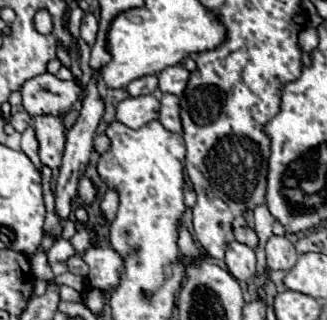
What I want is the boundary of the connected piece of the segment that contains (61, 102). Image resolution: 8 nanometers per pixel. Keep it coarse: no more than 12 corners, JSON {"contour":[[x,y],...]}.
{"contour":[[70,50],[73,79],[45,72],[21,86],[31,116],[63,116],[79,100],[80,55]]}

